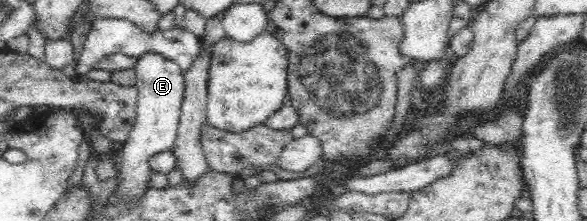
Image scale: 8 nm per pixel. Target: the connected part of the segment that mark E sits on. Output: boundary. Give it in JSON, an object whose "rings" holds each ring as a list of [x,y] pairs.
{"rings":[[[149,51],[136,59],[133,69],[136,72],[136,88],[139,92],[136,101],[136,122],[120,151],[122,166],[116,170],[119,182],[115,189],[115,193],[127,203],[133,197],[140,197],[150,187],[148,181],[153,172],[150,162],[155,154],[172,151],[174,148],[181,106],[185,98],[184,73],[173,59]]]}

